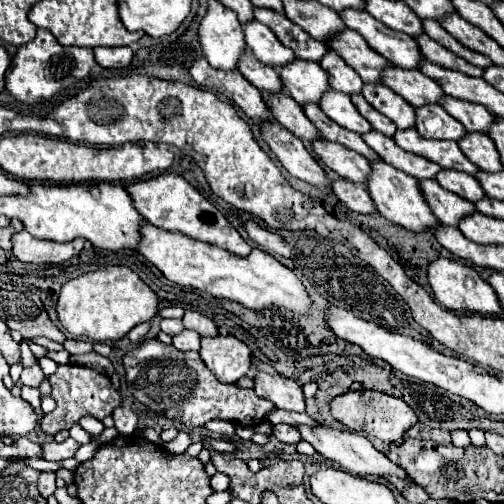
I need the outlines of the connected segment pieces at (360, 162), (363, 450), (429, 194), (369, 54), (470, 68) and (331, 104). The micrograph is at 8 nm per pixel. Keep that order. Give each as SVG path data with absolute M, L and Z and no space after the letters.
M324 138L312 142L312 152L324 166L334 170L340 178L366 184L366 178L370 174L370 162L358 152L344 148L336 142L328 142Z
M296 424L296 428L298 428L300 438L304 442L310 442L324 458L338 462L342 468L346 468L352 474L358 474L358 476L382 476L382 474L406 476L400 470L400 466L396 466L382 452L378 452L372 446L372 442L366 436L362 436L362 434L356 434L356 432L340 432L340 430L336 430L332 426L324 426L324 424L318 424L318 426L302 426L302 424Z
M420 180L420 190L424 190L424 200L428 200L432 214L436 214L442 224L458 226L458 222L474 210L472 202L440 188L436 180Z
M350 28L340 32L340 36L332 36L332 50L340 54L364 82L380 82L380 72L388 64L386 58L380 58L378 52L368 48L366 40Z
M426 34L424 36L416 36L416 42L418 42L418 48L422 52L424 58L428 58L430 62L436 62L444 68L452 68L452 70L458 70L462 74L468 74L468 76L482 76L482 68L462 60L460 56L454 56L450 50L446 50L442 44L434 42L432 38L428 38Z
M328 90L324 98L320 98L320 104L318 104L326 116L330 116L336 124L352 130L352 132L358 132L358 134L366 134L372 130L370 122L360 116L360 112L356 110L356 106L352 104L350 96L348 94L342 94L342 92L336 92L336 90Z

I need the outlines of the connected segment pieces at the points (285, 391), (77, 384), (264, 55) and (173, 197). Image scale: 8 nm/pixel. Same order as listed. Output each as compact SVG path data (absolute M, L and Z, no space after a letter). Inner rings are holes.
M258 372L254 376L254 392L260 398L266 398L274 402L276 408L284 410L294 410L294 412L304 412L304 394L302 388L296 384L296 380L286 378L282 374L266 374Z
M76 364L58 366L58 370L50 376L50 384L52 384L52 398L56 400L58 406L54 408L54 412L44 416L42 422L40 422L42 432L46 432L50 436L54 436L60 430L70 430L74 424L78 424L78 420L84 414L98 416L100 412L104 412L104 414L112 412L108 400L110 400L114 386L112 386L108 376L104 376L104 374L100 374L92 368L82 368L82 366L76 366ZM102 402L106 402L106 404L102 404Z
M250 20L250 24L242 24L242 26L244 26L244 40L260 62L278 70L280 66L292 60L294 52L286 48L268 26L260 24L258 20Z
M160 174L136 182L124 184L126 192L132 198L132 204L140 214L152 222L158 228L170 230L170 232L182 232L186 236L192 236L196 240L204 240L208 244L226 248L238 256L248 256L252 246L232 228L232 224L224 218L220 210L216 210L196 188L192 188L182 176L178 174Z

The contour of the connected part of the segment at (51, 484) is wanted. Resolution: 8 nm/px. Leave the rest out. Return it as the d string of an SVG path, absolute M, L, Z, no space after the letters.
M40 472L40 478L38 478L38 492L48 498L50 494L54 494L56 490L56 474L54 472Z

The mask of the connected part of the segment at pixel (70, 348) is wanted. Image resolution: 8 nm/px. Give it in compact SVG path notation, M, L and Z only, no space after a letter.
M68 338L62 346L64 346L64 350L70 352L70 354L84 354L84 352L90 352L90 350L92 350L92 344L90 344L90 342L74 340L74 338Z

